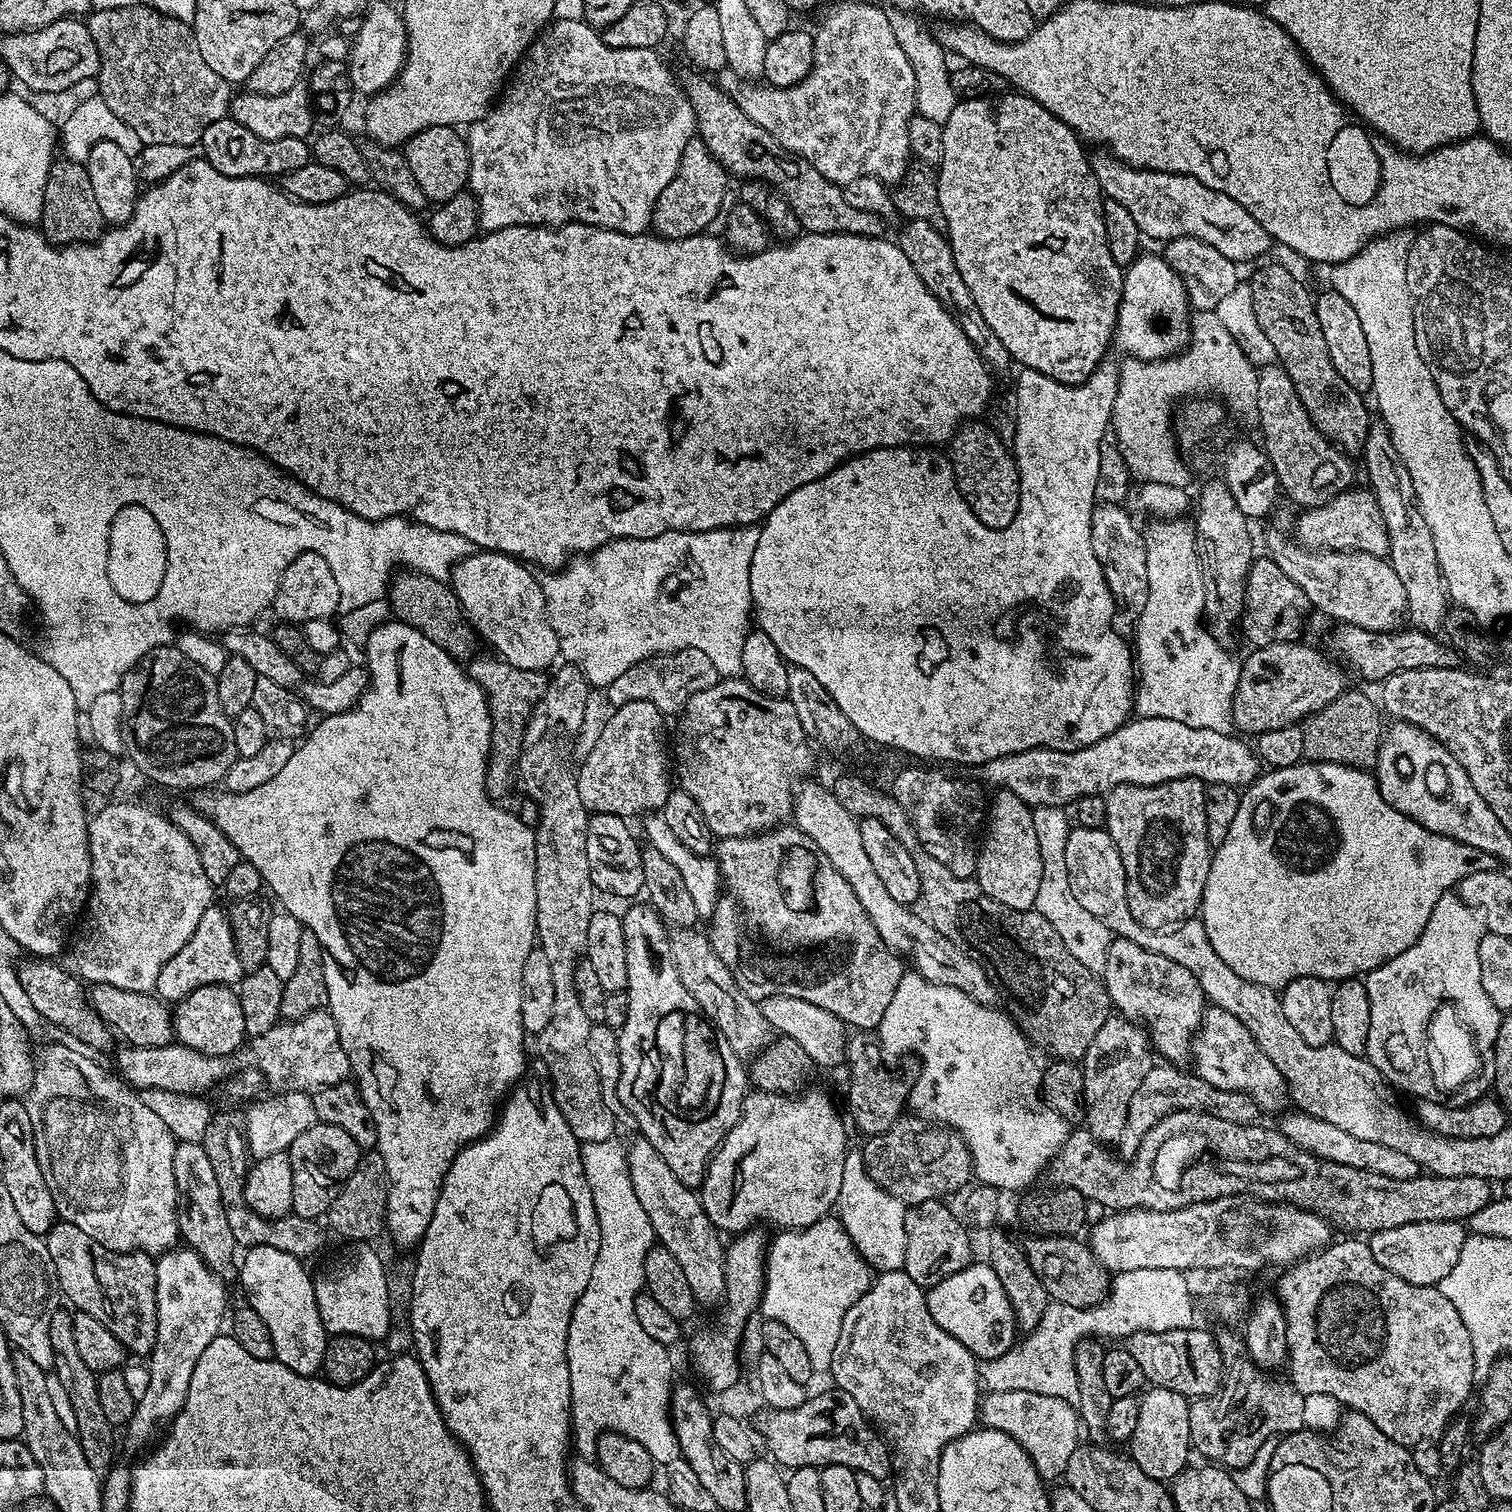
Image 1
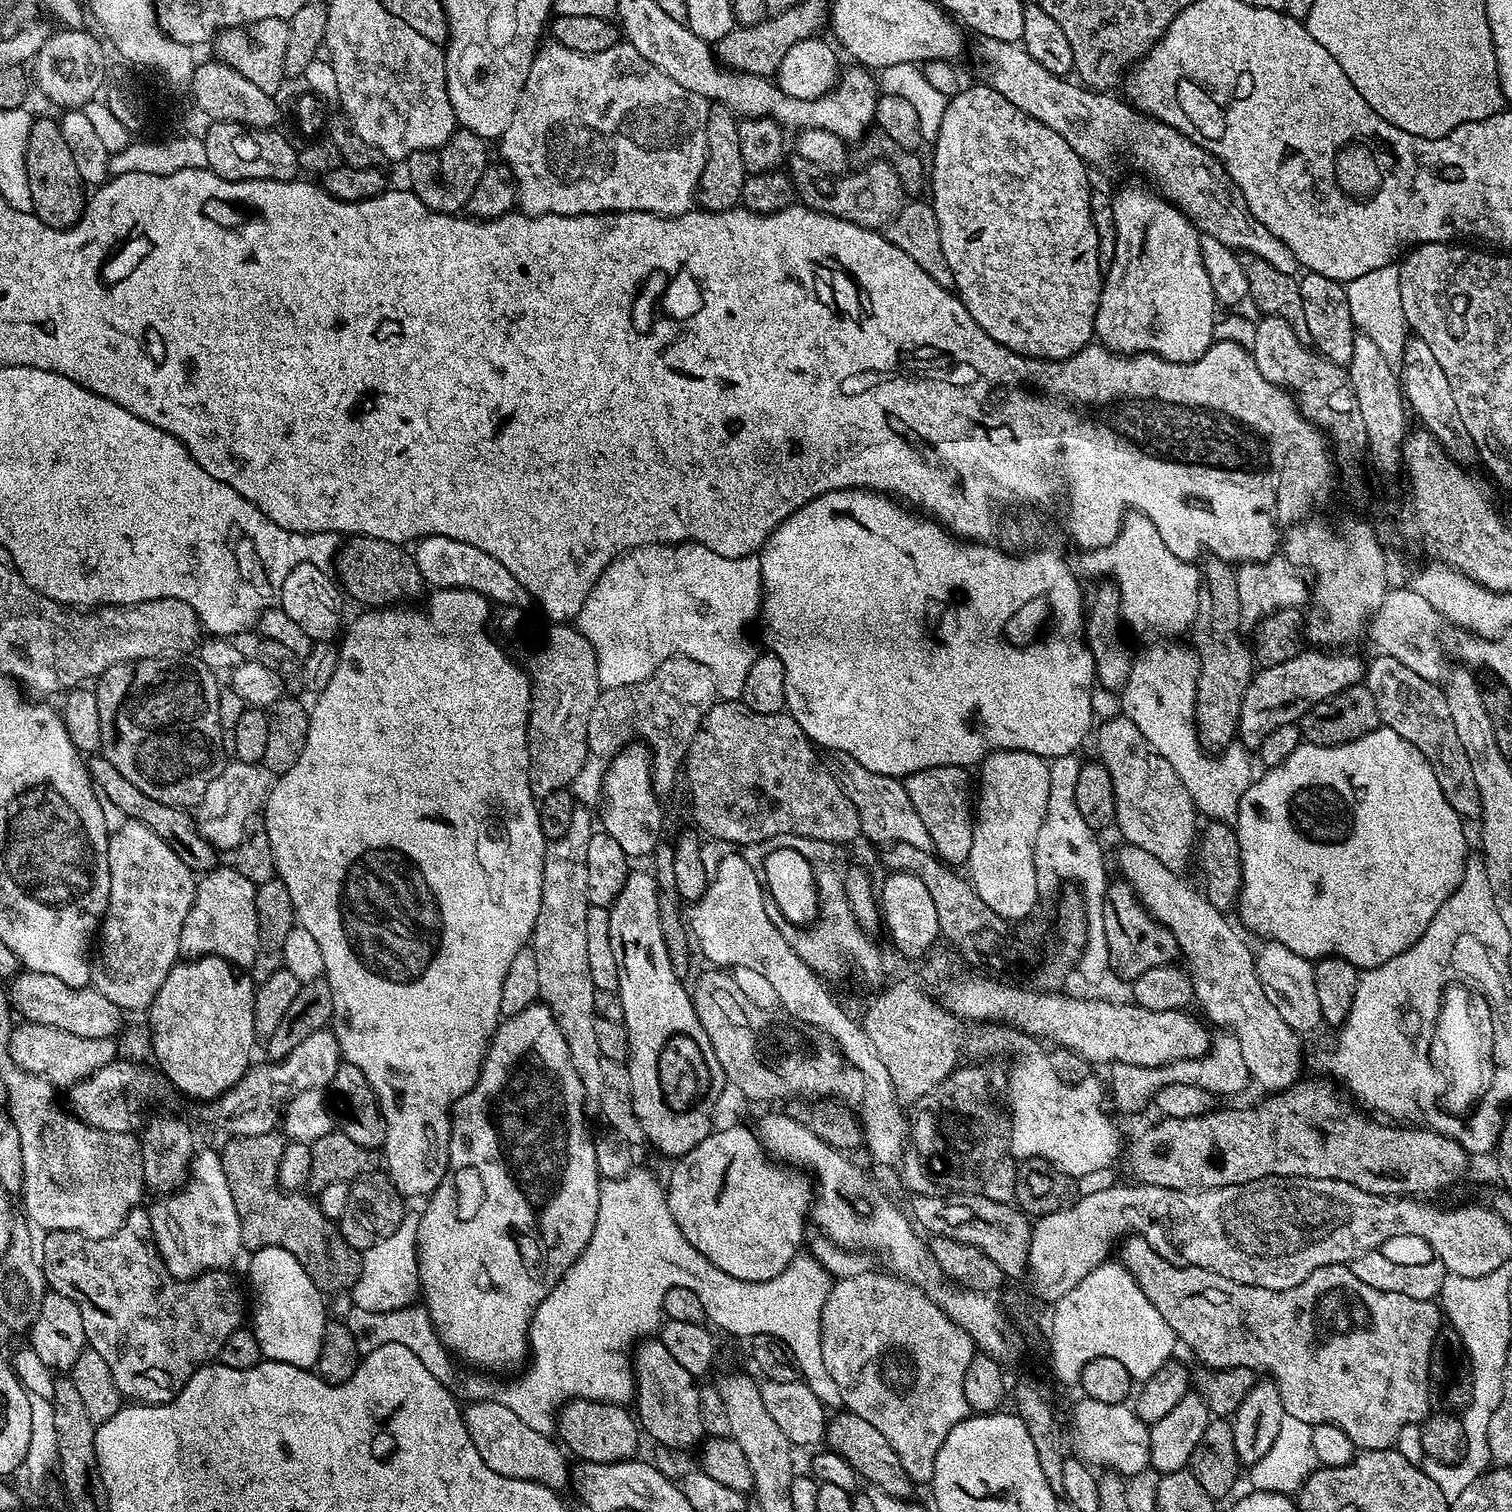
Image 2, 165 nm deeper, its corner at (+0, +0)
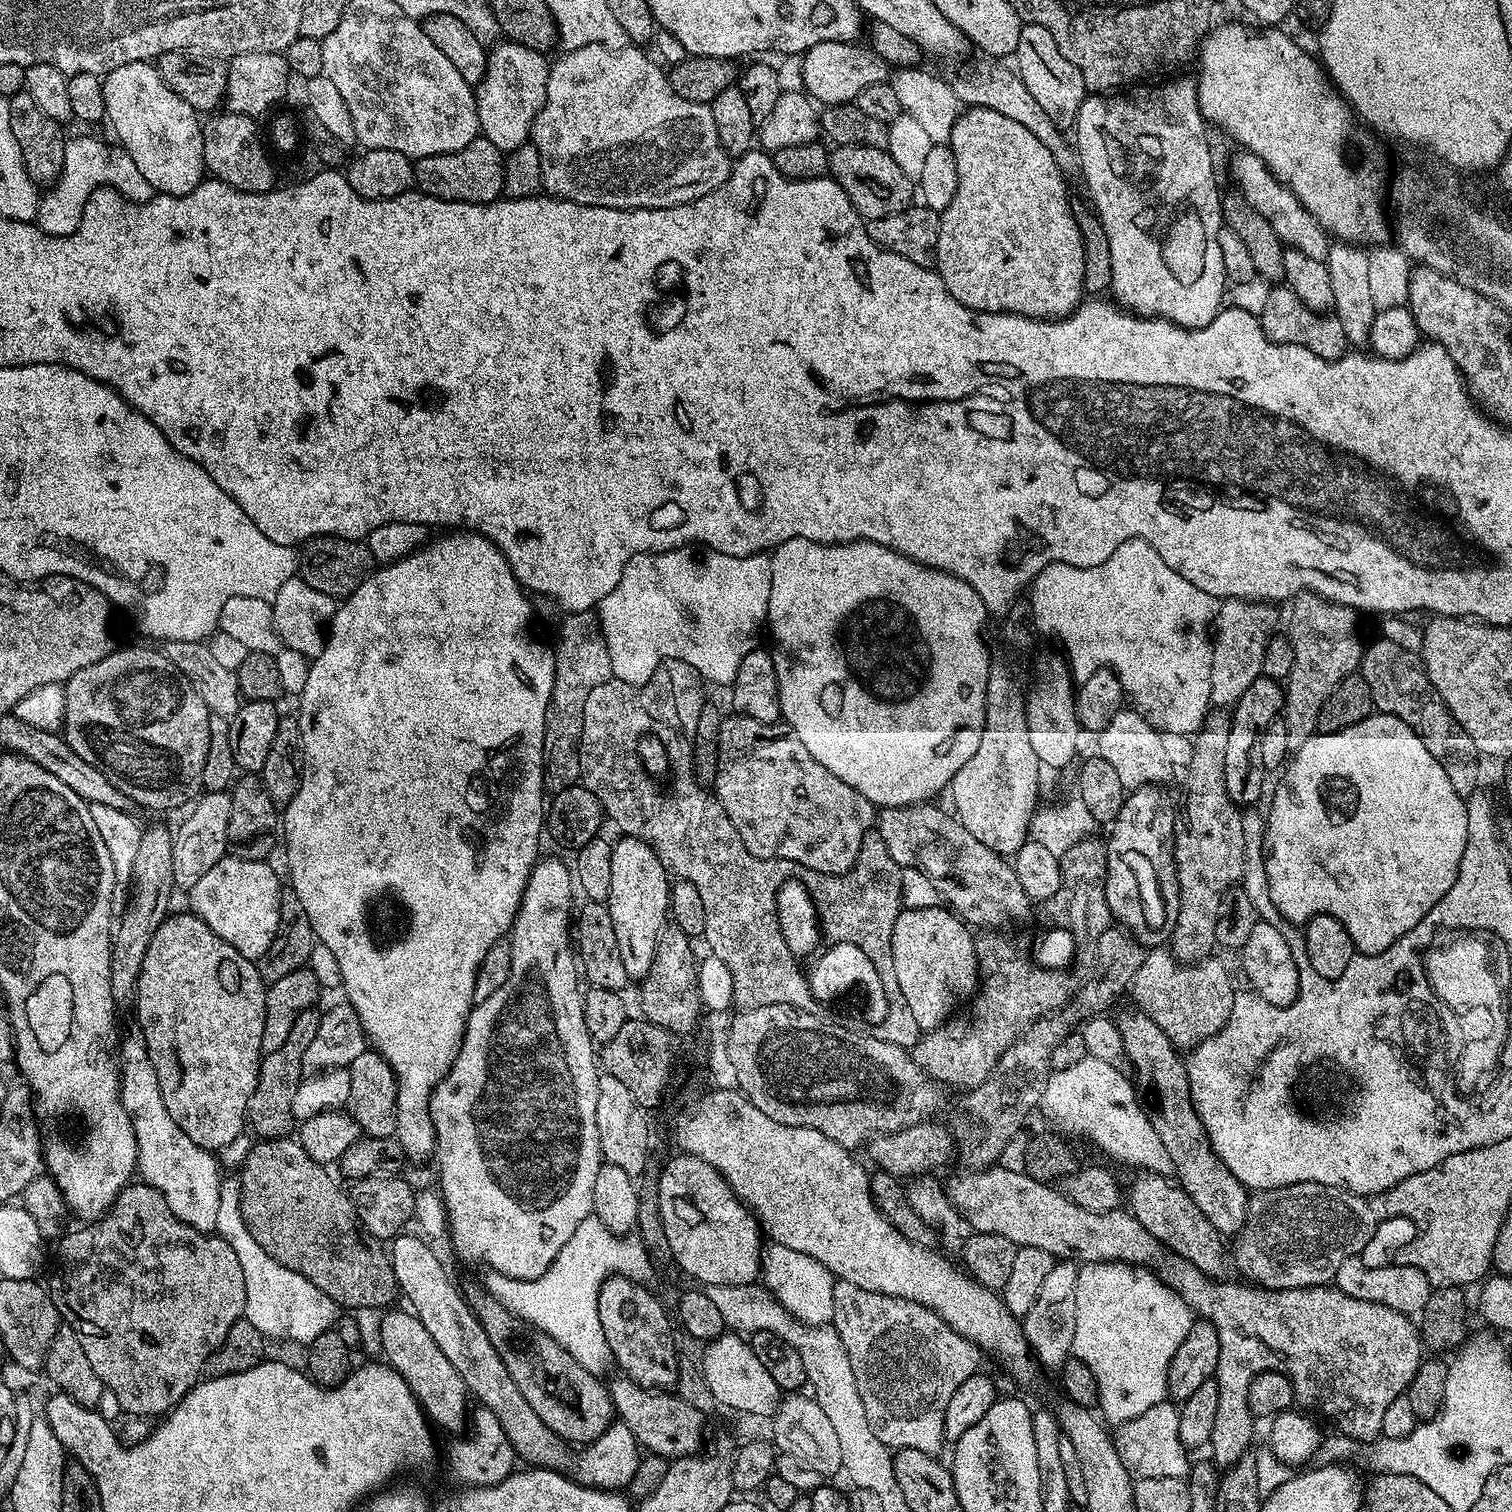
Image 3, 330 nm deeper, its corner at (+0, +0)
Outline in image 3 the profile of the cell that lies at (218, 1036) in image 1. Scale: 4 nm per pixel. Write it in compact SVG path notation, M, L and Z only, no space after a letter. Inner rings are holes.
M185 910L175 916L169 914L164 917L162 926L154 930L150 938L150 946L146 946L146 958L142 958L142 970L138 974L138 986L136 987L136 1020L138 1030L144 1035L144 1041L148 1047L148 1057L154 1066L154 1074L158 1074L158 1086L162 1090L162 1102L166 1102L166 1110L170 1110L170 1118L178 1122L178 1126L198 1146L207 1150L217 1150L216 1148L228 1148L240 1136L240 1131L245 1131L246 1117L248 1114L248 1103L254 1094L254 1086L258 1082L260 1073L260 1062L262 1053L262 1026L266 1022L266 985L260 976L260 969L253 961L247 960L230 942L222 942L202 918L198 918L191 911Z

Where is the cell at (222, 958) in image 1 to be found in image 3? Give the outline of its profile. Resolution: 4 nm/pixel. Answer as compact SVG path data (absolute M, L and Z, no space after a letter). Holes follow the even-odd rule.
M225 854L221 860L214 862L214 866L210 866L210 870L206 870L206 874L202 874L202 878L198 878L198 882L194 882L187 893L194 915L202 918L202 922L206 922L206 926L210 926L210 930L222 938L222 942L230 942L238 954L253 962L259 962L270 950L280 925L282 883L279 874L270 865L268 860L251 860L235 854Z

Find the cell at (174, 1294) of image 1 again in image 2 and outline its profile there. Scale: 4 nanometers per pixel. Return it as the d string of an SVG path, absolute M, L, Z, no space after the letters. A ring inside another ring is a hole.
M197 1151L192 1157L190 1175L182 1188L171 1194L159 1197L156 1205L150 1208L150 1226L156 1239L156 1251L159 1252L166 1270L177 1280L190 1280L204 1272L228 1270L233 1266L236 1255L242 1252L240 1239L242 1230L238 1222L238 1210L234 1206L234 1194L230 1194L230 1182L226 1182L226 1174L222 1170L219 1151Z

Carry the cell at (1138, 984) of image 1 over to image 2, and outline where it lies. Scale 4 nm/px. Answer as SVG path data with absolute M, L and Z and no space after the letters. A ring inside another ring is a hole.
M1116 878L1105 891L1103 921L1106 928L1106 946L1109 950L1109 966L1113 973L1120 975L1125 982L1136 979L1140 973L1159 964L1171 964L1177 955L1176 939L1168 933L1163 924L1156 923L1136 898L1136 893Z

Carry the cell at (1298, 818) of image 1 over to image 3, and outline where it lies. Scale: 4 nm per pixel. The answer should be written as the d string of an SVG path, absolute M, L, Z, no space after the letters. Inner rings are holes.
M1373 714L1354 726L1346 726L1346 730L1313 734L1291 753L1280 778L1280 785L1272 796L1268 812L1266 808L1264 861L1266 882L1270 884L1270 902L1274 902L1274 906L1280 911L1281 921L1289 920L1292 924L1303 926L1316 916L1338 918L1338 922L1346 926L1346 934L1350 934L1357 953L1373 956L1394 946L1394 942L1414 930L1414 926L1418 926L1418 922L1422 922L1422 918L1426 918L1426 914L1434 910L1434 906L1447 894L1450 886L1454 886L1462 862L1462 850L1466 850L1468 805L1465 797L1454 790L1450 778L1446 778L1446 770L1438 766L1438 758L1434 758L1434 754L1426 750L1422 738L1418 738L1418 734L1414 734L1414 730L1406 726L1406 722L1393 716Z

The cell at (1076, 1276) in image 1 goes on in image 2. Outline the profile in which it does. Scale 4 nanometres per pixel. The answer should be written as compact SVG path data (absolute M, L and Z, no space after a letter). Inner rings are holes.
M982 1194L971 1196L917 1196L911 1197L913 1221L933 1237L946 1236L956 1242L966 1242L986 1254L1005 1274L1005 1277L1024 1276L1028 1267L1028 1251L1033 1221L1012 1204L994 1202Z

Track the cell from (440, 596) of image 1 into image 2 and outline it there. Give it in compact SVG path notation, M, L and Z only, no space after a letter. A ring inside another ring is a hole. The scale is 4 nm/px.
M349 535L338 549L335 568L339 587L349 597L352 595L358 603L364 604L360 606L367 606L369 609L400 606L405 602L412 602L415 596L423 597L426 592L415 555L407 547L386 542L382 538Z

